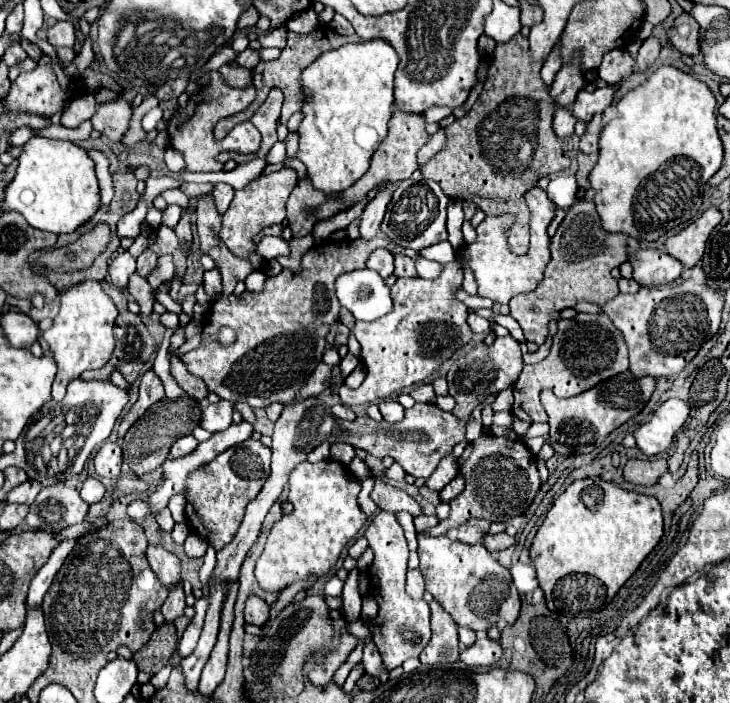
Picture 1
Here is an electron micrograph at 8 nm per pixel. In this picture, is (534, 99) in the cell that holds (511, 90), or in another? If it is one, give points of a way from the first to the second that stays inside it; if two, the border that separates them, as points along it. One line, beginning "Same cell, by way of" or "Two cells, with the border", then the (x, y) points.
Same cell, by way of (524, 91)

